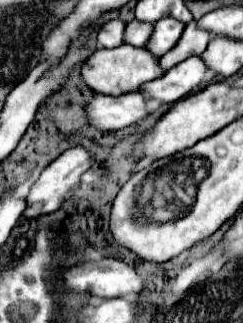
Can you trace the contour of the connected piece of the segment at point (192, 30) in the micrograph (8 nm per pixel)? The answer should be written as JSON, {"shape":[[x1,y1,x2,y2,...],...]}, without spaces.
{"shape":[[193,20,193,24,187,24,181,40,175,44,175,48,171,48,165,56,161,56,161,68,169,70,173,66,177,66,179,62,187,60,189,56,201,56,211,40,211,32,205,32,201,28,197,28,197,22]]}

